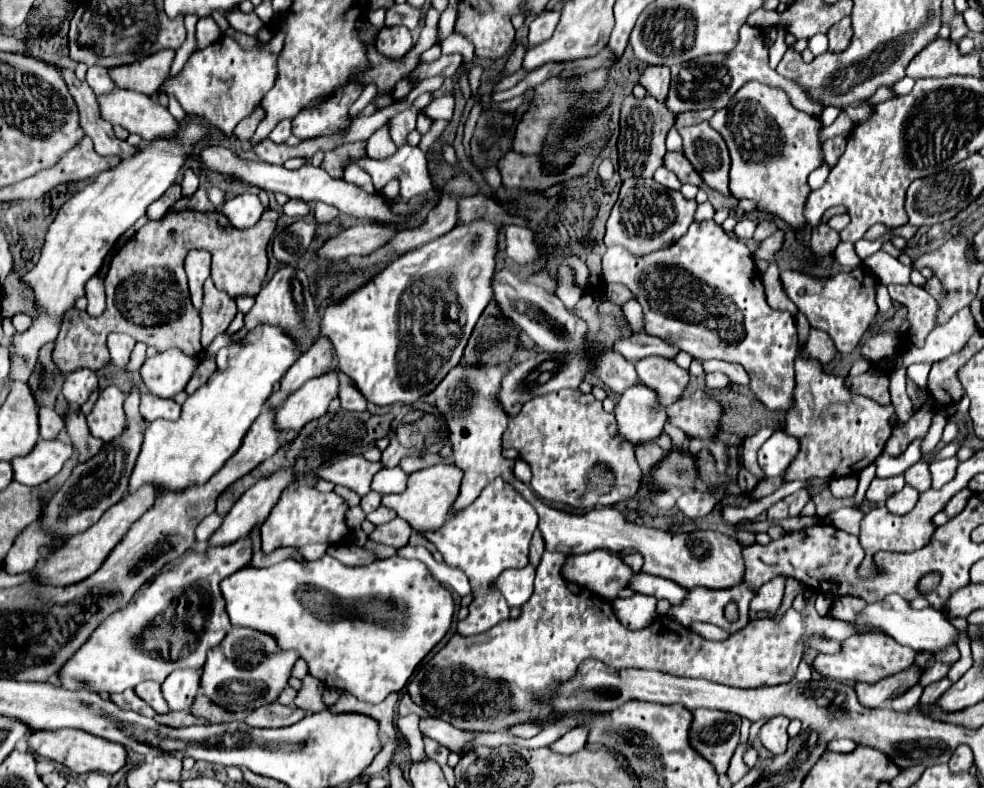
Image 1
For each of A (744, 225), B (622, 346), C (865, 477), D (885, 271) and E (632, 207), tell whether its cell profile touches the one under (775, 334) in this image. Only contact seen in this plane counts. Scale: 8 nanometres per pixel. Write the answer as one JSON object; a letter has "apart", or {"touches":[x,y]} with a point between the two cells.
{"A":{"touches":[738,237]},"B":{"touches":[662,338]},"C":"apart","D":"apart","E":{"touches":[651,252]}}

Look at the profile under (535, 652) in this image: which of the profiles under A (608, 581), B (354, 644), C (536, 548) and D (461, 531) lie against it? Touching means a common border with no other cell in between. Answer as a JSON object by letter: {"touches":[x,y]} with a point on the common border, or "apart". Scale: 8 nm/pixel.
{"A":{"touches":[580,584]},"B":{"touches":[412,675]},"C":{"touches":[540,559]},"D":{"touches":[481,632]}}

